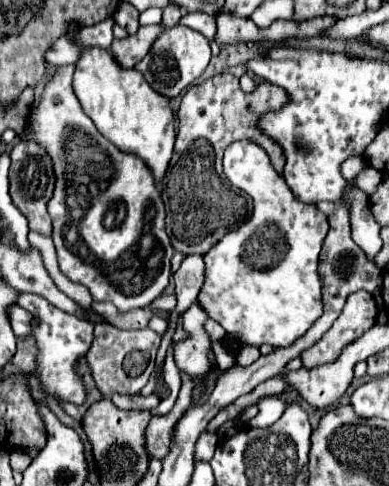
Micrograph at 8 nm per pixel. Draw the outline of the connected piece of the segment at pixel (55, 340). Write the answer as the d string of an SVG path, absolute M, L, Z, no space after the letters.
M21 294L19 296L19 306L29 310L31 314L35 314L39 318L39 326L33 330L33 336L37 340L39 346L39 356L37 356L37 364L39 364L39 380L45 386L45 390L49 390L55 398L63 398L75 404L83 404L85 400L85 390L83 384L79 380L79 376L73 372L73 366L77 362L79 356L87 354L87 350L91 348L91 340L93 340L93 324L87 320L81 320L73 314L67 314L63 310L57 310L55 306L51 306L47 300L43 300L37 294Z

